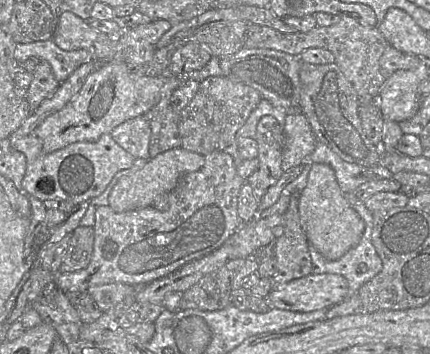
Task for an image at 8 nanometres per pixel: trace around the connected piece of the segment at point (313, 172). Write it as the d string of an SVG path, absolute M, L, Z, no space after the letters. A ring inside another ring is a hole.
M312 164L307 183L299 195L298 210L309 245L330 261L341 258L361 240L365 223L347 200L333 169L327 164Z

